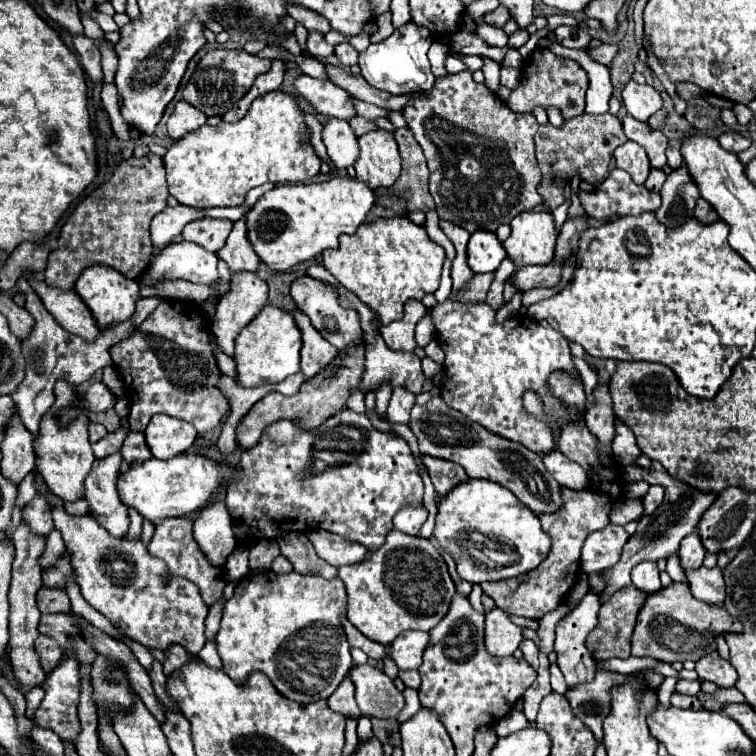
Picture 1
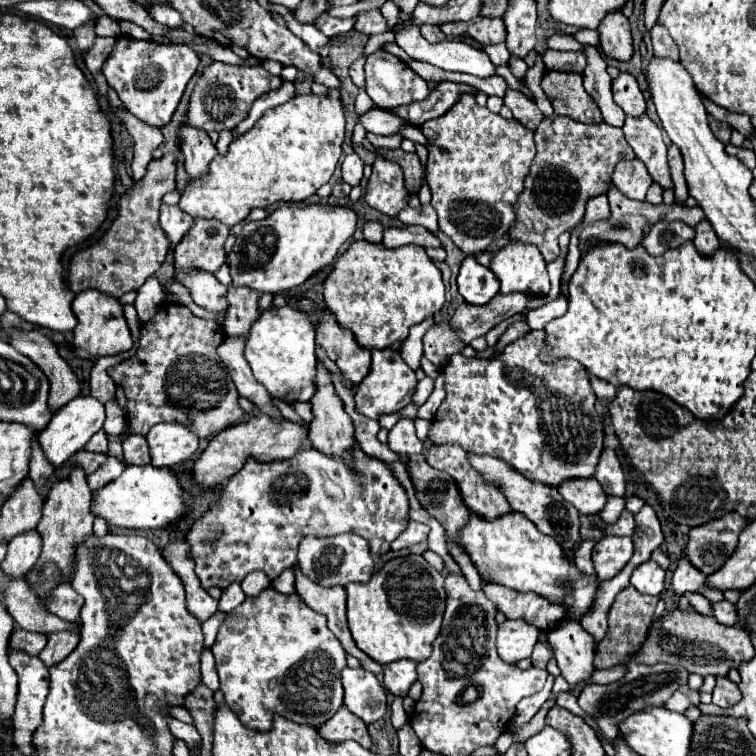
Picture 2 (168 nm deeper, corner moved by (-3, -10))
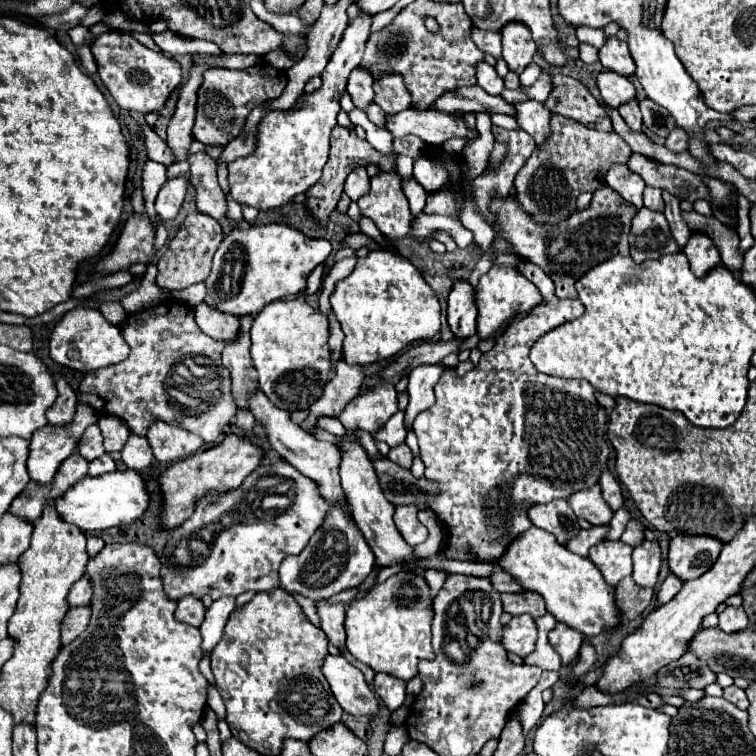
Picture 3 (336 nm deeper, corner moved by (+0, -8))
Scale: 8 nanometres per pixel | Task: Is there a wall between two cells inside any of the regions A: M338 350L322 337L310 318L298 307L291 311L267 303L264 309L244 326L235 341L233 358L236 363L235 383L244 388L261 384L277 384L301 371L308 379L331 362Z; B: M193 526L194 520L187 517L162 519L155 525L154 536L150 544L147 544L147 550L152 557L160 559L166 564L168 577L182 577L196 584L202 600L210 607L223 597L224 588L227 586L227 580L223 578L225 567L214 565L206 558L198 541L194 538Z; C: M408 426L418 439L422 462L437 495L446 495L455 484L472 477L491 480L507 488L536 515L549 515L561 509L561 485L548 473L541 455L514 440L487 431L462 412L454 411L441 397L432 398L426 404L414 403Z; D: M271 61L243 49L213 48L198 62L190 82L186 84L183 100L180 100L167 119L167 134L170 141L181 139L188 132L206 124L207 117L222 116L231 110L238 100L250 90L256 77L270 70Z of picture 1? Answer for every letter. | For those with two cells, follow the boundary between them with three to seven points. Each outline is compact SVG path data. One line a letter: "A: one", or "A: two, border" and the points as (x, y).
A: two, border (290, 311), (289, 313), (300, 332), (300, 370)
B: one
C: two, border (422, 456), (427, 454), (438, 458), (450, 459), (460, 465), (468, 476)
D: two, border (183, 100), (191, 103), (207, 116)

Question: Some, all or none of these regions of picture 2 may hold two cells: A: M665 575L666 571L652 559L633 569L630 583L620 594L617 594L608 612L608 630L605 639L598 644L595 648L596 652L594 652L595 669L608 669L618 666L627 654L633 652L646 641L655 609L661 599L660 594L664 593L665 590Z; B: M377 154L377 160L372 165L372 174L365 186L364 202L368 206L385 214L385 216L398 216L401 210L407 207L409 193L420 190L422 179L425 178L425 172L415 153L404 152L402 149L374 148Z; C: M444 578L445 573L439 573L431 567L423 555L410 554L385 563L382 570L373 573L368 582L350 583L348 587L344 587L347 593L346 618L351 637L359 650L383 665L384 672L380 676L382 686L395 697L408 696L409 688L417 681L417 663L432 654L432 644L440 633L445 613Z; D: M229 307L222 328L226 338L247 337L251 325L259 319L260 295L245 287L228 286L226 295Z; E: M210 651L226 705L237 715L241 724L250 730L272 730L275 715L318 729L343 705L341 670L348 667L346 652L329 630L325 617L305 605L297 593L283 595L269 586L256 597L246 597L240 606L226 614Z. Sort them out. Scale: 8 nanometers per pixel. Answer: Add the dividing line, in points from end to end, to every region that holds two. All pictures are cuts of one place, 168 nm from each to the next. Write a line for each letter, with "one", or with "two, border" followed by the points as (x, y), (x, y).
A: two, border (630, 583), (641, 593), (657, 595), (659, 597)
B: two, border (378, 154), (394, 161), (400, 167), (403, 174), (403, 183), (408, 193)
C: two, border (417, 662), (413, 659), (402, 658), (383, 665)
D: one
E: one

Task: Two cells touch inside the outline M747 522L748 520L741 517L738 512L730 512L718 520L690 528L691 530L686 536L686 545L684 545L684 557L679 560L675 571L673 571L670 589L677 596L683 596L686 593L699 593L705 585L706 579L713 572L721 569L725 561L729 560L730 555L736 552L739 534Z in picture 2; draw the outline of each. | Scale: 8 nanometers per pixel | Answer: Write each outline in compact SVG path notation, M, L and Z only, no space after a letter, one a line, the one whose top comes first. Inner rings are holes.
M730 512L718 520L690 528L684 545L684 557L709 577L736 552L739 534L747 522L738 512Z
M683 557L673 571L670 589L677 596L683 596L686 593L699 593L707 578L706 574L702 574L700 570L689 563L687 557Z

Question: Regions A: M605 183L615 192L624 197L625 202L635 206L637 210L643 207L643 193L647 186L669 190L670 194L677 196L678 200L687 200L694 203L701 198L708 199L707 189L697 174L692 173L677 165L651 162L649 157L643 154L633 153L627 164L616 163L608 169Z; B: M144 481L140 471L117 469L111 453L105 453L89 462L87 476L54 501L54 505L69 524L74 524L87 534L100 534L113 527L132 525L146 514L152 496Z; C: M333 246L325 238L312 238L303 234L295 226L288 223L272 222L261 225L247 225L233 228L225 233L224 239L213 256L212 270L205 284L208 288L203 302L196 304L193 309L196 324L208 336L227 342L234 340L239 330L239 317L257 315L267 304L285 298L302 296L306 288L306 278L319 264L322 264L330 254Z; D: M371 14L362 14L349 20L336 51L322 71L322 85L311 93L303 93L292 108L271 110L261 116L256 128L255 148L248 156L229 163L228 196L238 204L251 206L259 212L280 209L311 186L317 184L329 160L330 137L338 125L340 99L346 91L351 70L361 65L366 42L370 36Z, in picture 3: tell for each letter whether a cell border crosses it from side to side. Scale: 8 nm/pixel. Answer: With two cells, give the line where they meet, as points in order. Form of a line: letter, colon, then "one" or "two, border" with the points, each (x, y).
A: two, border (626, 165), (635, 171), (647, 185)
B: two, border (116, 469), (99, 475), (87, 476)
C: two, border (204, 301), (219, 310), (227, 311), (238, 317)
D: one

